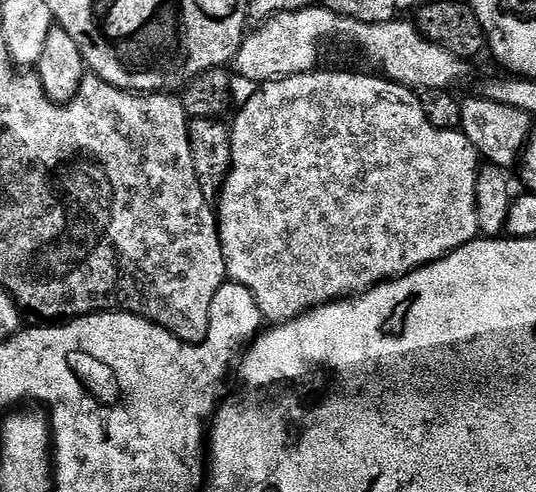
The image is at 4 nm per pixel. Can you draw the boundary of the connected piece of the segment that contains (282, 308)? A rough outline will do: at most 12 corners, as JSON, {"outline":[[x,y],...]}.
{"outline":[[316,72],[231,122],[226,275],[266,323],[481,234],[410,87]]}

